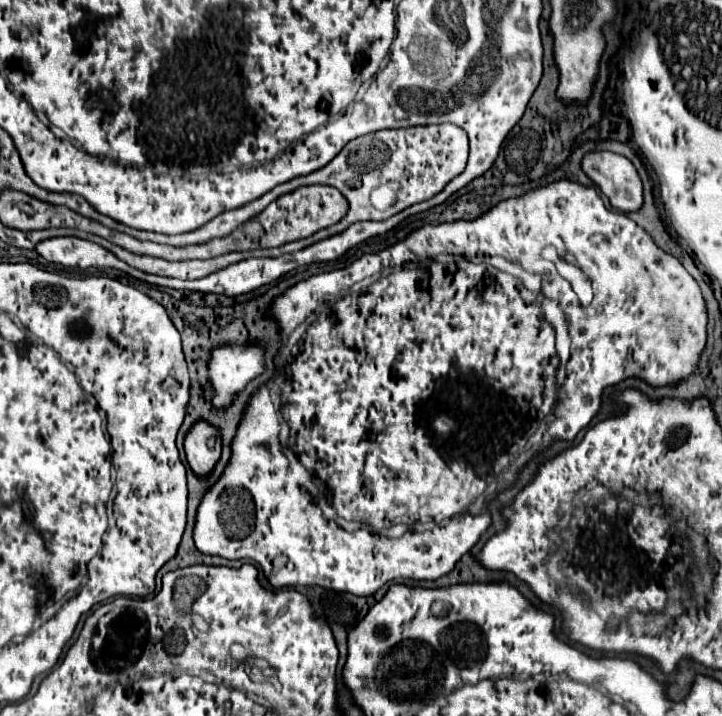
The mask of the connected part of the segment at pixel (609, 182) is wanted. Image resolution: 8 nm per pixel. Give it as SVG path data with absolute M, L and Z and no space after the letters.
M611 151L585 153L581 169L603 191L603 195L609 197L615 209L629 213L643 205L641 179L627 157Z

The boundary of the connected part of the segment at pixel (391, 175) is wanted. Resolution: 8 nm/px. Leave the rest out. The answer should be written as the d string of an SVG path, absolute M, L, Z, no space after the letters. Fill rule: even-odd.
M441 123L441 125L427 125L427 127L407 127L407 129L383 129L383 131L375 131L375 133L367 133L363 137L357 137L353 141L349 141L339 155L329 161L325 165L325 169L319 169L315 173L303 175L303 177L295 177L291 181L285 181L283 185L277 185L275 189L267 191L263 197L239 207L239 209L229 209L227 213L221 213L219 217L215 217L213 221L207 221L207 225L199 227L199 229L209 229L209 231L225 231L223 235L235 231L243 221L251 219L255 213L255 207L267 207L271 203L271 199L277 199L281 195L285 195L287 191L293 191L297 187L303 185L313 185L313 183L321 183L321 185L331 185L335 189L341 191L341 195L347 199L349 203L349 211L347 217L319 233L313 233L309 237L309 241L297 241L291 243L291 249L279 249L279 255L285 253L295 253L301 251L307 245L313 245L321 239L333 237L341 231L345 231L351 223L357 221L381 221L387 219L395 213L399 213L405 207L411 207L413 203L425 201L433 195L437 195L453 177L457 177L463 167L467 165L467 155L469 155L469 139L467 133L453 125L453 123ZM379 185L389 185L389 189L395 191L395 203L387 209L387 211L377 211L371 205L371 191Z

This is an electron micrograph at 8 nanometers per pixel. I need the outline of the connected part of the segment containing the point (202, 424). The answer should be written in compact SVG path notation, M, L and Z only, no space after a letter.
M197 421L185 435L185 455L197 475L207 475L221 457L221 433L207 421Z

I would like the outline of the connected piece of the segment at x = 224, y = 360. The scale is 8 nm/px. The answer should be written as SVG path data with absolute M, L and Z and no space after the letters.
M221 345L213 349L213 359L209 361L209 381L215 387L215 407L225 407L233 401L235 393L241 391L249 379L255 379L263 371L263 349L257 345Z

